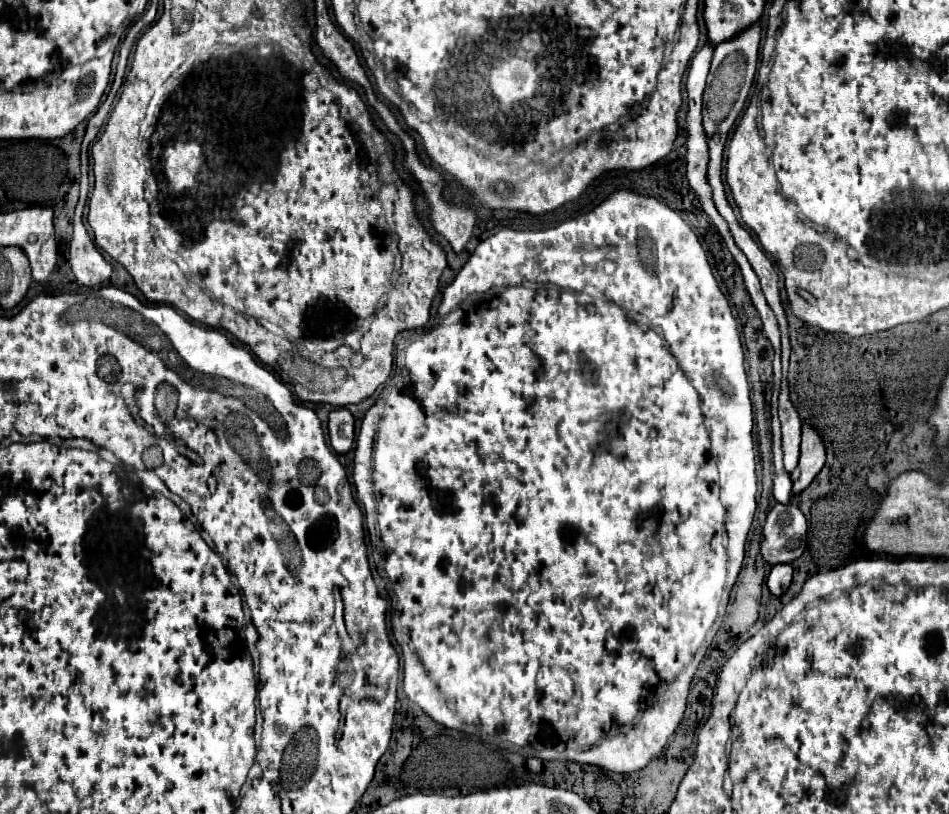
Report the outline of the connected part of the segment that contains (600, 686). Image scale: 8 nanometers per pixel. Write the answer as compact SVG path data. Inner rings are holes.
M616 190L606 200L602 200L596 208L586 213L576 214L557 224L554 228L540 230L540 232L502 228L494 236L490 236L484 242L480 242L476 246L474 254L470 256L470 260L456 274L454 282L450 286L446 286L444 296L442 296L442 304L438 308L438 314L440 314L440 324L436 328L432 328L432 330L409 330L401 334L406 340L404 370L402 370L402 374L398 378L390 380L390 384L388 384L388 390L390 392L386 396L386 406L384 406L382 420L380 420L382 400L366 412L366 416L362 420L362 426L360 426L360 432L358 432L356 438L356 452L354 452L354 486L356 486L356 499L360 506L364 506L365 525L373 550L370 562L375 564L375 572L386 572L393 584L394 599L391 603L391 614L394 614L392 619L396 619L396 621L392 620L392 632L396 642L402 649L404 660L404 692L406 692L406 696L414 704L418 704L438 724L442 724L442 726L446 726L448 729L462 730L468 736L479 737L495 749L517 752L522 754L522 756L536 756L536 758L540 758L542 761L558 760L580 762L580 764L594 764L594 766L600 766L604 770L620 772L620 774L638 772L638 770L646 768L664 750L664 746L668 744L668 738L676 732L678 724L684 718L686 698L688 698L692 676L696 673L698 664L702 662L706 651L710 649L712 640L722 624L730 592L734 584L736 584L736 578L738 578L740 570L742 570L744 552L746 552L744 546L746 546L748 532L750 532L750 526L752 526L752 520L754 520L754 510L756 510L756 502L754 502L754 496L756 496L756 472L754 472L754 440L752 440L752 404L750 404L748 382L746 382L744 364L742 364L744 358L742 358L740 334L737 323L732 318L730 306L728 306L724 294L720 292L716 278L712 276L712 270L710 270L706 252L700 246L700 242L698 242L698 238L696 238L696 234L692 228L672 208L668 208L664 202L656 200L654 196L634 194L630 190ZM622 308L634 310L638 314L648 316L648 320L650 320L650 324L654 328L651 329L645 324L640 324L640 322L632 320ZM658 684L660 684L660 706L654 704L656 702L654 696L656 696Z

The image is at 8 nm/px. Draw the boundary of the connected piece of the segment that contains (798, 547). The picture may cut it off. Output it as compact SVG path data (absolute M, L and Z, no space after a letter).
M776 504L762 530L762 556L768 564L790 564L806 550L808 522L796 504Z

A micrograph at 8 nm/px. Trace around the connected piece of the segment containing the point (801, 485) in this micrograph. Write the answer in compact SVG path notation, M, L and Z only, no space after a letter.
M802 426L802 446L800 446L800 462L796 470L790 474L794 482L794 494L802 492L814 476L820 472L820 468L826 462L826 446L822 440L822 434L812 426Z

